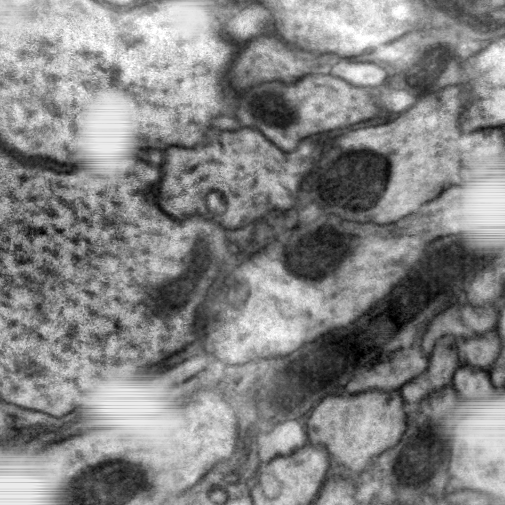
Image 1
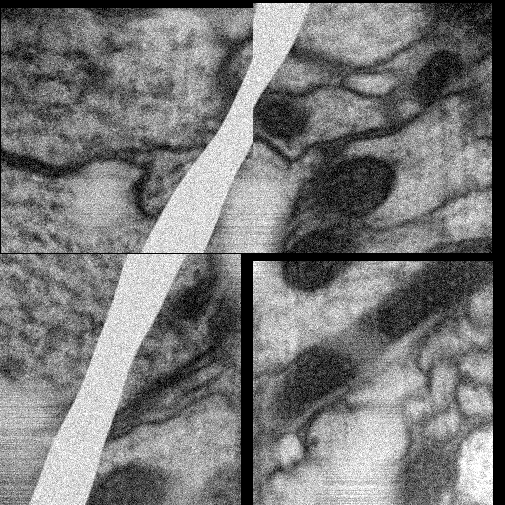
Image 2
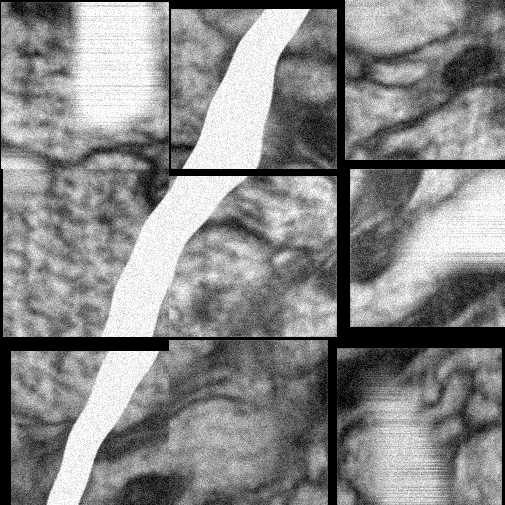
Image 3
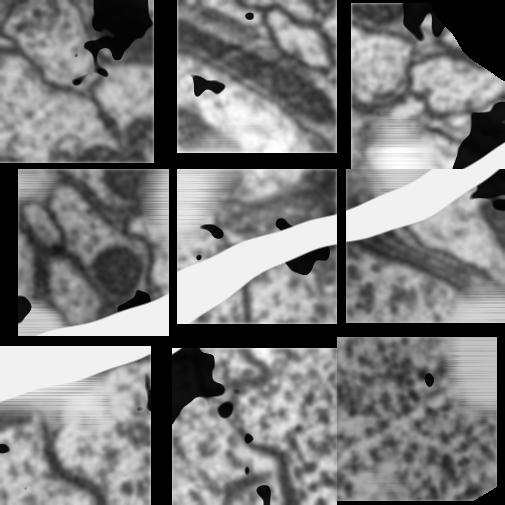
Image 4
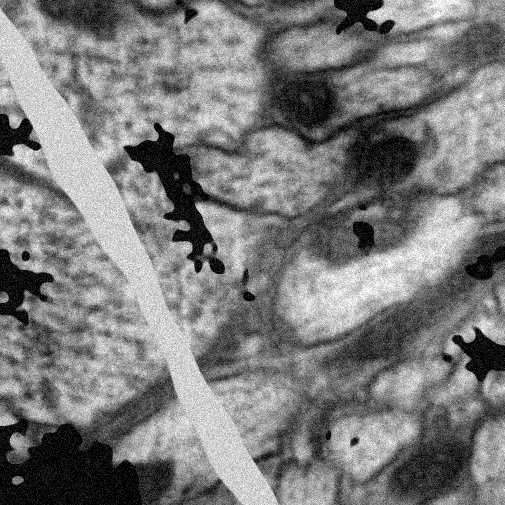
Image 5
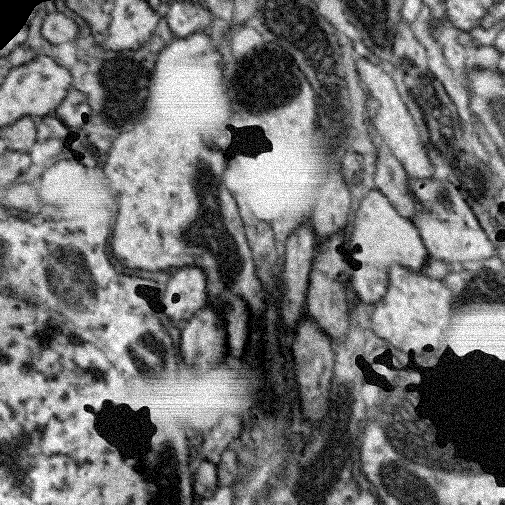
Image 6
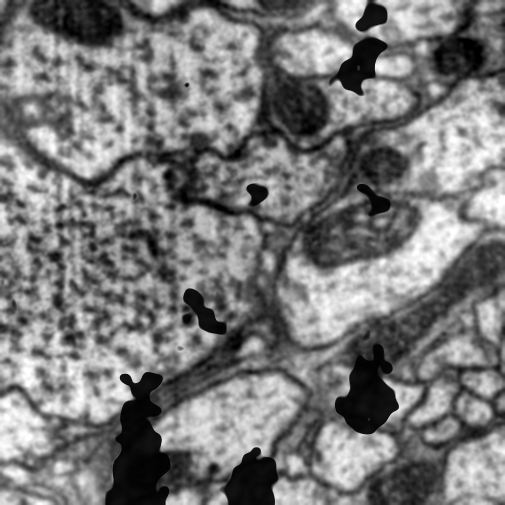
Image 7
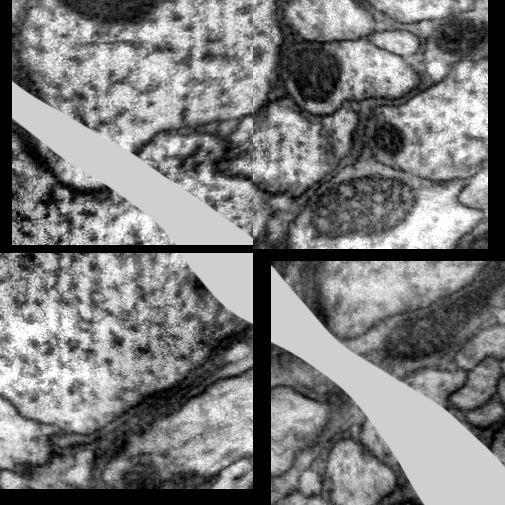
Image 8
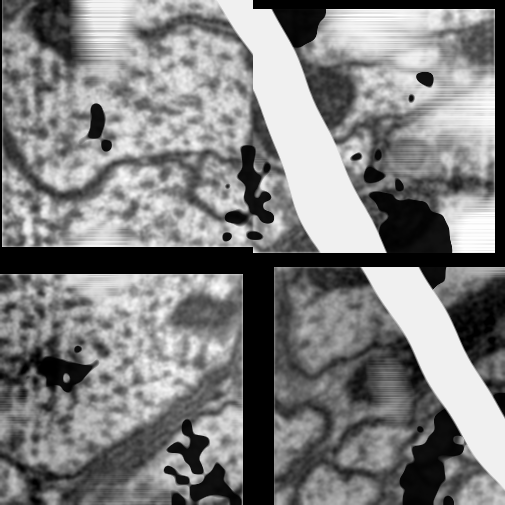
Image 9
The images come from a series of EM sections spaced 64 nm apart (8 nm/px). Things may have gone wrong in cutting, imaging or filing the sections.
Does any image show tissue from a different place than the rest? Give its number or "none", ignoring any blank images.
6

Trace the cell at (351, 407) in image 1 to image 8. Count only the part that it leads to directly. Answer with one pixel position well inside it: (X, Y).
(355, 477)

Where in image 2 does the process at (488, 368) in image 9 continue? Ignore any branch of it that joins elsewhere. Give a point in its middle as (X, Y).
(456, 338)

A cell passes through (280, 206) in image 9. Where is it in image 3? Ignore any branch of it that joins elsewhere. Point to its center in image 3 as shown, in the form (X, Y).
(303, 210)

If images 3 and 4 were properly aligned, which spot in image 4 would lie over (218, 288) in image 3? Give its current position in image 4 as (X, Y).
(311, 294)

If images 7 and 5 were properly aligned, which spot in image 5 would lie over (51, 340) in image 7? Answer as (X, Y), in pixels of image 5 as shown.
(29, 353)

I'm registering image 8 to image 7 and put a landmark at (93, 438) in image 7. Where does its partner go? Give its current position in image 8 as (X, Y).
(74, 443)

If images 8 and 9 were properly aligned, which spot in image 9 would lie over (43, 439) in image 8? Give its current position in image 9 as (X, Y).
(13, 480)

